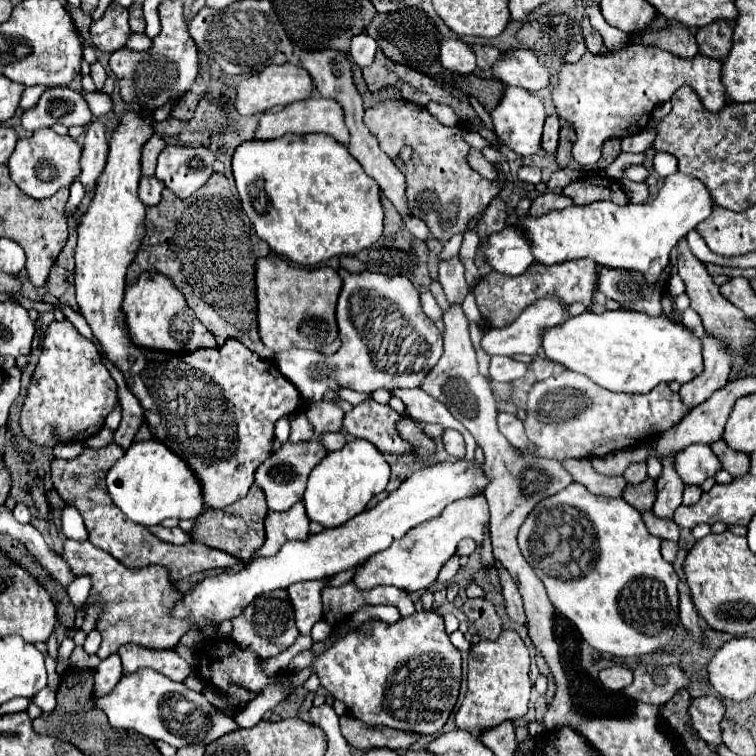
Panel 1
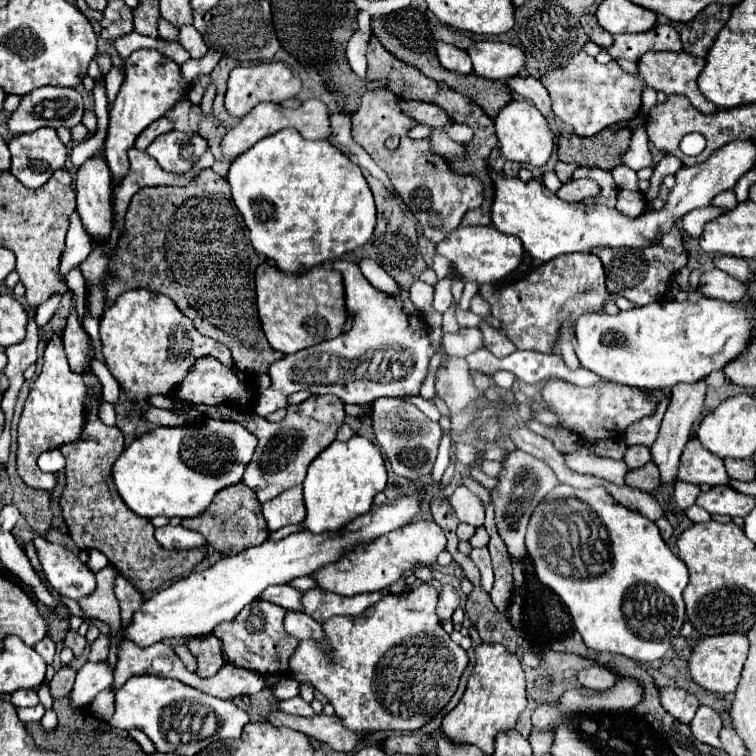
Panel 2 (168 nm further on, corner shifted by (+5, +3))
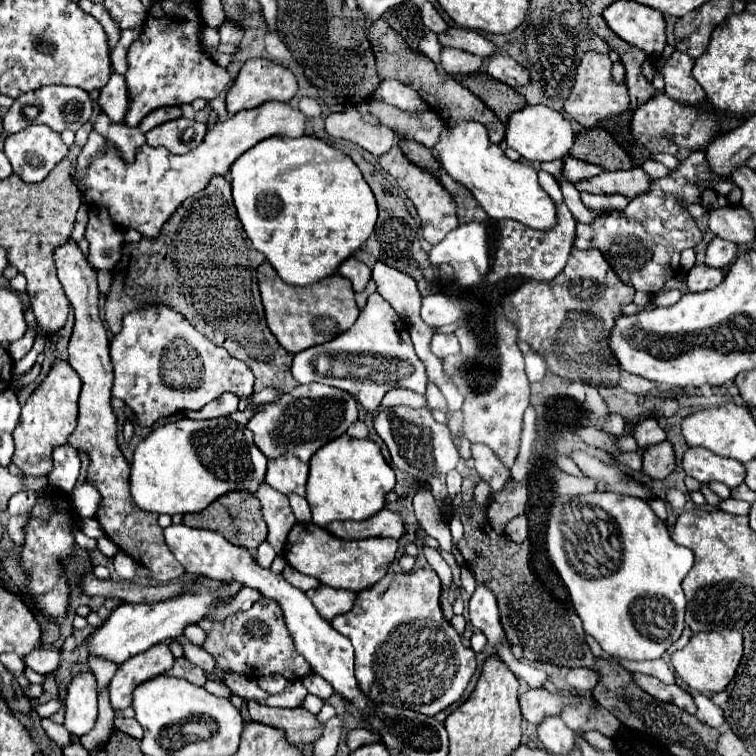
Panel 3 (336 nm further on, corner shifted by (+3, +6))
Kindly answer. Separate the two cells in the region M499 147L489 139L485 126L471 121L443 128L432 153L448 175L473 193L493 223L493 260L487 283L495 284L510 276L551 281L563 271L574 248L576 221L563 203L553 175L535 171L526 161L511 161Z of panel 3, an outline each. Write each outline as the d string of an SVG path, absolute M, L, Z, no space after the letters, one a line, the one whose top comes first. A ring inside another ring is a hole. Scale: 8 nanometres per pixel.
M475 121L463 122L454 127L443 128L439 143L433 148L433 156L440 160L441 167L447 174L456 179L474 195L480 207L488 215L491 223L502 220L514 220L523 223L531 230L548 232L558 226L558 208L554 200L547 194L539 184L538 172L533 169L531 163L526 161L511 161L498 144L492 143L488 137L485 126Z
M540 170L538 178L541 187L551 196L558 208L558 226L555 226L554 230L544 232L531 230L523 223L514 220L493 223L493 260L491 271L486 277L489 284L495 284L500 280L508 279L510 276L522 276L525 279L536 281L551 281L565 268L570 251L574 248L576 221L569 208L563 203L561 188L555 177L547 171Z

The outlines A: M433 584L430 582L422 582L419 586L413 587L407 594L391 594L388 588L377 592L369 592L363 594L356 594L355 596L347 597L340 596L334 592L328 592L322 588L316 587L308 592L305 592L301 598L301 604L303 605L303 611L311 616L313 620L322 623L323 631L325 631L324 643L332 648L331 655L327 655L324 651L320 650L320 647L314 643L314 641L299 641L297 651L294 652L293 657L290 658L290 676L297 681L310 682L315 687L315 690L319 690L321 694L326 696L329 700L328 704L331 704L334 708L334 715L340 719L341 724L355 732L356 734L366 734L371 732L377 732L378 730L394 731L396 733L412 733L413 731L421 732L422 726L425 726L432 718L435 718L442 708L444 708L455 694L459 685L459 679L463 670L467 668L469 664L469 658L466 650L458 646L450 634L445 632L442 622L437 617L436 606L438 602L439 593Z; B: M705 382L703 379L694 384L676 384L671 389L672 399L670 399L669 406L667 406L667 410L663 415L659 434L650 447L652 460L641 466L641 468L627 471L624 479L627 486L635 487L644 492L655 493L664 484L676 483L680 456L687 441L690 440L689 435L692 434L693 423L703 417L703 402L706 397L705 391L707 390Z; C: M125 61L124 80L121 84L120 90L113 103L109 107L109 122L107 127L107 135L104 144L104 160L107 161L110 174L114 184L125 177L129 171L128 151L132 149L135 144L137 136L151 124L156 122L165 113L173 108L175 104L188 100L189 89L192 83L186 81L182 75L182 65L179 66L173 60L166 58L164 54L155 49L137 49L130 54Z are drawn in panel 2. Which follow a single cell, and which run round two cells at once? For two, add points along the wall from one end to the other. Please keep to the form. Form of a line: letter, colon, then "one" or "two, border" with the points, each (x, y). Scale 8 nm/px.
A: two, border (390, 593), (369, 605), (361, 613), (332, 615), (321, 622)
B: two, border (652, 458), (658, 470), (660, 481), (663, 484)
C: one

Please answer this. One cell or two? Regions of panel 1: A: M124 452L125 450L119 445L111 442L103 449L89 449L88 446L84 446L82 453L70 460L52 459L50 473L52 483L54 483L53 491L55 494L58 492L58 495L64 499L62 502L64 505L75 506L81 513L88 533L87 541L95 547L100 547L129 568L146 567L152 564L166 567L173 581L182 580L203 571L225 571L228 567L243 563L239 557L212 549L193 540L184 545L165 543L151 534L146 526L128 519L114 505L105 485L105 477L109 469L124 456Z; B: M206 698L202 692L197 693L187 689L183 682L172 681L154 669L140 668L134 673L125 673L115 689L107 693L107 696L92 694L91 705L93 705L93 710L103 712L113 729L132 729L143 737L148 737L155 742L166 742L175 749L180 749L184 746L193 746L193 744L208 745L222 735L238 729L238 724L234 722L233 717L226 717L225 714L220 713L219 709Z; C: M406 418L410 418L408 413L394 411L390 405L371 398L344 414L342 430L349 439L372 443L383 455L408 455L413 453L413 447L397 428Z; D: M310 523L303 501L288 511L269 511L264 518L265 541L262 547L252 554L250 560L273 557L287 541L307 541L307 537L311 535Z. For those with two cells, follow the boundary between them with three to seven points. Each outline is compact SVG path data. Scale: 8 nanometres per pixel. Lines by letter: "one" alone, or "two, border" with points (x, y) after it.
A: one
B: one
C: one
D: one

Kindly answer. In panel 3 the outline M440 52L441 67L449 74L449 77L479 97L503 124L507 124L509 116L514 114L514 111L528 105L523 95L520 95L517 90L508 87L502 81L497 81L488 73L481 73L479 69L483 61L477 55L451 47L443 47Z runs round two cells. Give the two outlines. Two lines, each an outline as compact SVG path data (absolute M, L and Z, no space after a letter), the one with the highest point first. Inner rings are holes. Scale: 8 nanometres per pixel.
M443 47L440 51L440 64L448 74L467 74L480 71L483 61L472 53L455 49L451 47Z
M477 71L469 75L449 74L449 77L479 97L503 124L507 124L514 111L528 105L517 90L508 87L502 81L497 81L488 73Z

